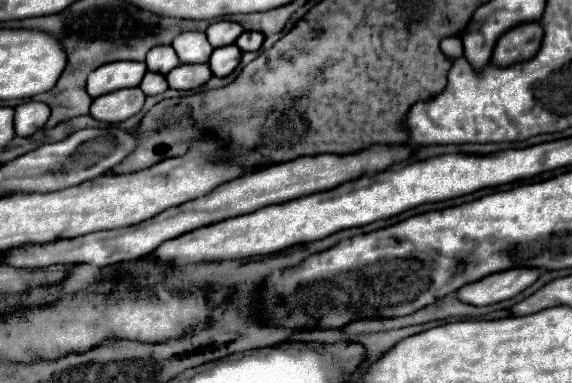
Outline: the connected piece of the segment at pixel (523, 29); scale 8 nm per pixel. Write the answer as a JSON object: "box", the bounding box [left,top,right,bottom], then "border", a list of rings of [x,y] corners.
{"box":[493,22,543,66],"border":[[[539,22],[519,24],[505,32],[493,50],[493,64],[511,66],[519,60],[529,60],[539,50],[539,40],[543,38],[543,30]]]}

